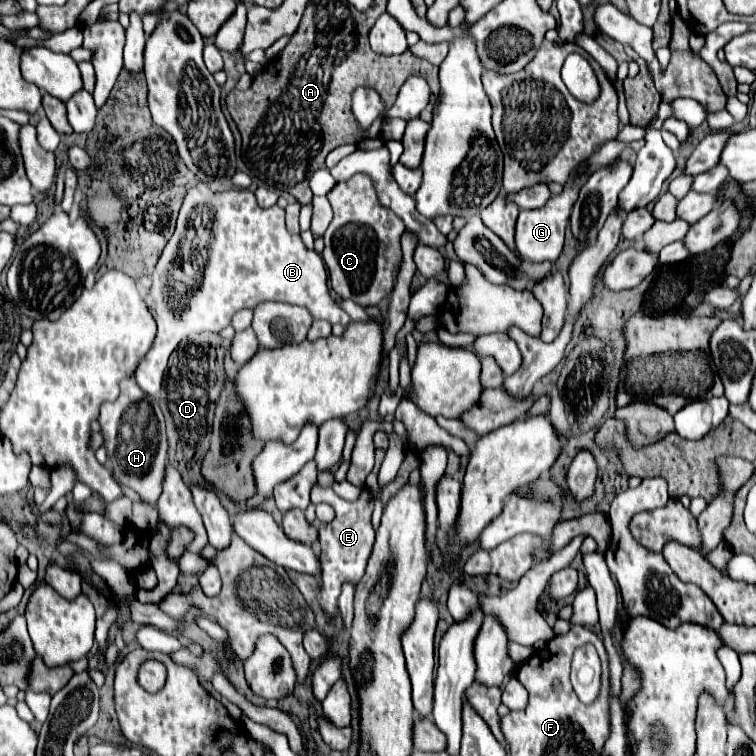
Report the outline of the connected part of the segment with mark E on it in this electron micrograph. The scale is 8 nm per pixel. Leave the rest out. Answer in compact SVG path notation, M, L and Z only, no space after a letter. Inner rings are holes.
M315 483L311 489L311 503L329 503L335 509L335 519L331 523L319 525L319 541L321 541L321 591L319 603L329 617L337 613L337 599L341 595L343 583L357 583L363 573L367 559L371 555L371 547L375 541L375 529L371 525L373 513L373 497L367 489L361 491L357 501L341 499L331 487L321 487Z

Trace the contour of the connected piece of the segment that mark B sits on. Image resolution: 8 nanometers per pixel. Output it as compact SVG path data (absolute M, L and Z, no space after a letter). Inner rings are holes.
M203 183L191 187L183 199L175 233L153 269L153 285L147 295L147 307L157 321L157 339L135 371L137 385L147 395L155 397L161 391L167 375L167 359L185 337L203 331L219 333L229 325L235 311L253 309L261 301L285 301L301 305L309 309L313 319L327 319L331 325L347 325L347 321L351 321L349 315L329 295L327 269L321 255L307 249L299 235L291 235L285 229L285 211L281 207L273 205L269 209L261 209L255 201L255 195L247 189L211 193L211 189ZM203 204L215 211L211 251L208 252L205 263L204 278L192 289L189 309L185 313L175 313L167 303L167 295L171 289L169 271L179 267L179 241L185 237L186 227L191 222L196 207Z

